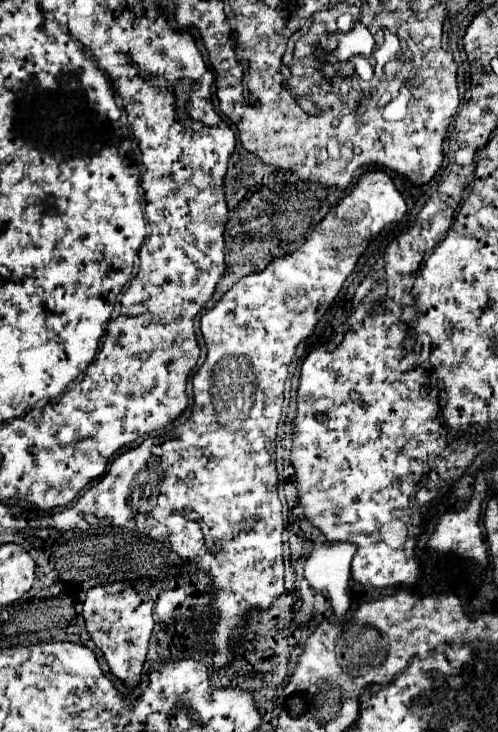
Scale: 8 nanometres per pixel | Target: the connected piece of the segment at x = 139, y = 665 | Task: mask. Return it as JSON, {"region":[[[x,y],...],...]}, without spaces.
{"region":[[[103,586],[88,590],[84,602],[84,620],[86,630],[96,644],[96,648],[104,654],[110,672],[120,678],[126,686],[134,688],[140,682],[146,652],[148,652],[150,634],[154,628],[152,620],[152,600],[144,600],[136,590],[108,594]]]}

